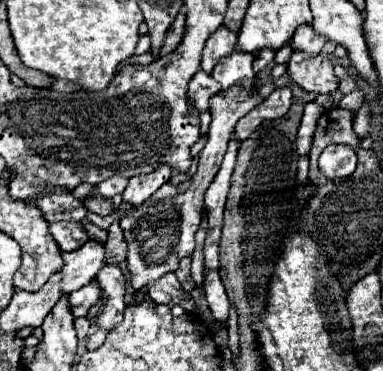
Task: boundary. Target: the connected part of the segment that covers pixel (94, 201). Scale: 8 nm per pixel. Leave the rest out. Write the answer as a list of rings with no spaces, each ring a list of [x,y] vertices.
[[[96,194],[96,196],[86,196],[84,200],[84,208],[90,210],[90,212],[96,212],[100,216],[108,216],[112,212],[112,200]]]

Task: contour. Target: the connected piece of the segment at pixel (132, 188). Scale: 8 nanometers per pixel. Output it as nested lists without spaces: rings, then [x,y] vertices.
[[[162,164],[160,168],[156,168],[156,170],[150,172],[150,174],[142,174],[142,176],[130,178],[130,182],[128,182],[128,186],[126,186],[124,194],[122,194],[124,202],[128,202],[128,204],[132,204],[132,206],[140,206],[140,204],[142,204],[146,198],[150,198],[162,184],[166,184],[166,182],[170,180],[170,174],[172,174],[172,170],[170,170],[166,164]]]

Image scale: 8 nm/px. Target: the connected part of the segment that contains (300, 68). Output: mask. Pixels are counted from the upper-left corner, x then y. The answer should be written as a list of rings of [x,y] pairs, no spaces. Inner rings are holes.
[[[292,54],[288,62],[288,76],[294,84],[298,84],[306,92],[332,96],[338,88],[338,80],[332,72],[334,64],[330,54],[320,56],[300,56]]]

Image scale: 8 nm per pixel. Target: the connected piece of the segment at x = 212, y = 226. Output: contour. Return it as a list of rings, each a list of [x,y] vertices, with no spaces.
[[[232,136],[228,142],[228,150],[222,160],[222,166],[204,194],[206,212],[208,212],[208,236],[204,242],[204,258],[206,258],[204,272],[218,268],[218,242],[220,242],[220,234],[222,234],[222,214],[224,214],[228,190],[230,190],[230,176],[236,166],[238,146],[240,146],[240,142],[236,140],[236,136]]]

